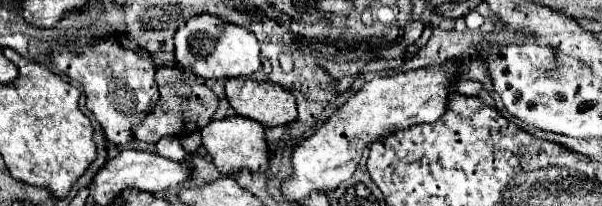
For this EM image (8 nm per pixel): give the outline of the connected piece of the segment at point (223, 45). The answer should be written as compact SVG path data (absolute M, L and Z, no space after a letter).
M195 16L177 28L175 60L181 68L201 78L237 78L249 76L261 68L255 34L217 16Z

